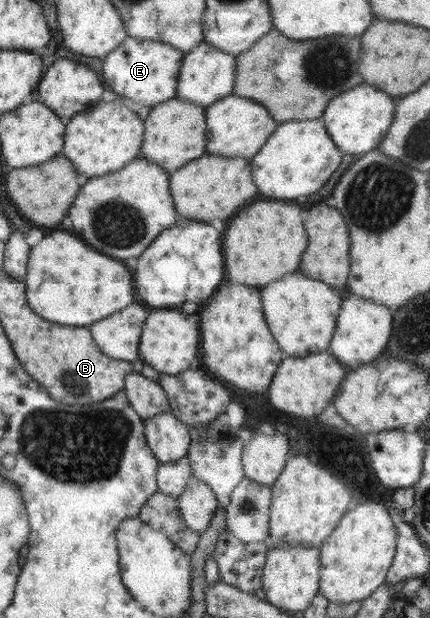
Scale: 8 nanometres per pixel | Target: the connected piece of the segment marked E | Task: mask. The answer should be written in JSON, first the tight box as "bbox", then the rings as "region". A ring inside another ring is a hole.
{"bbox":[102,36,185,108],"region":[[[128,36],[104,59],[102,77],[104,83],[122,98],[133,99],[150,108],[175,98],[178,93],[178,79],[185,52],[162,41],[136,39]]]}

